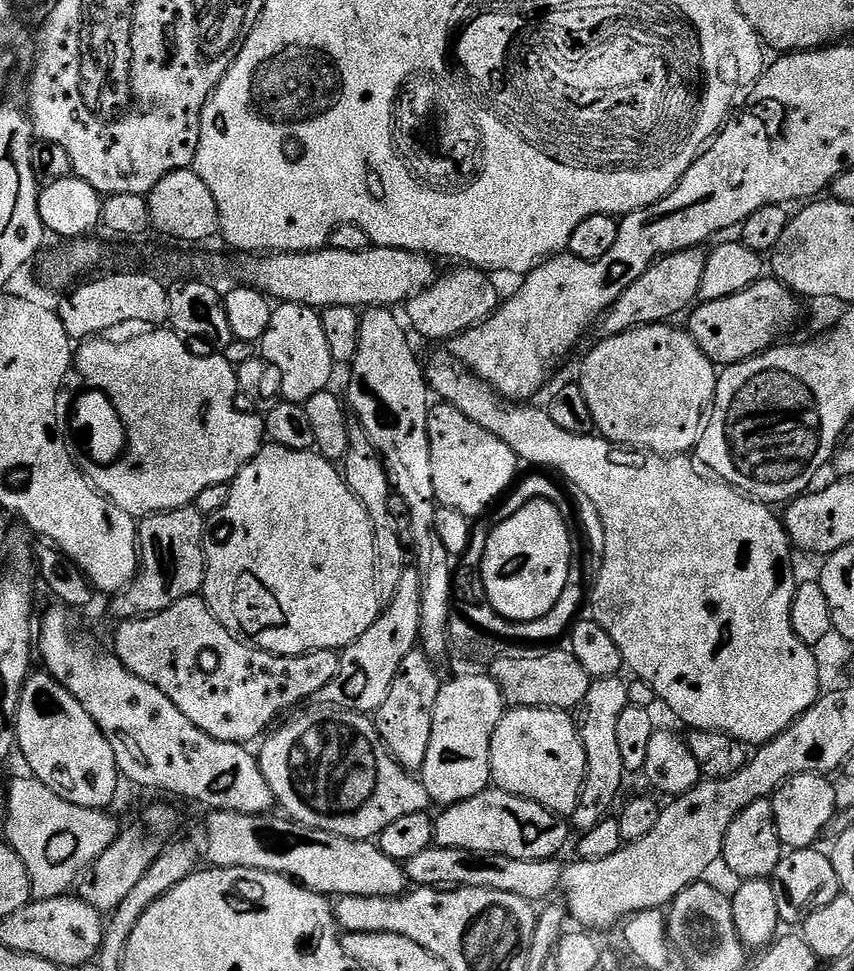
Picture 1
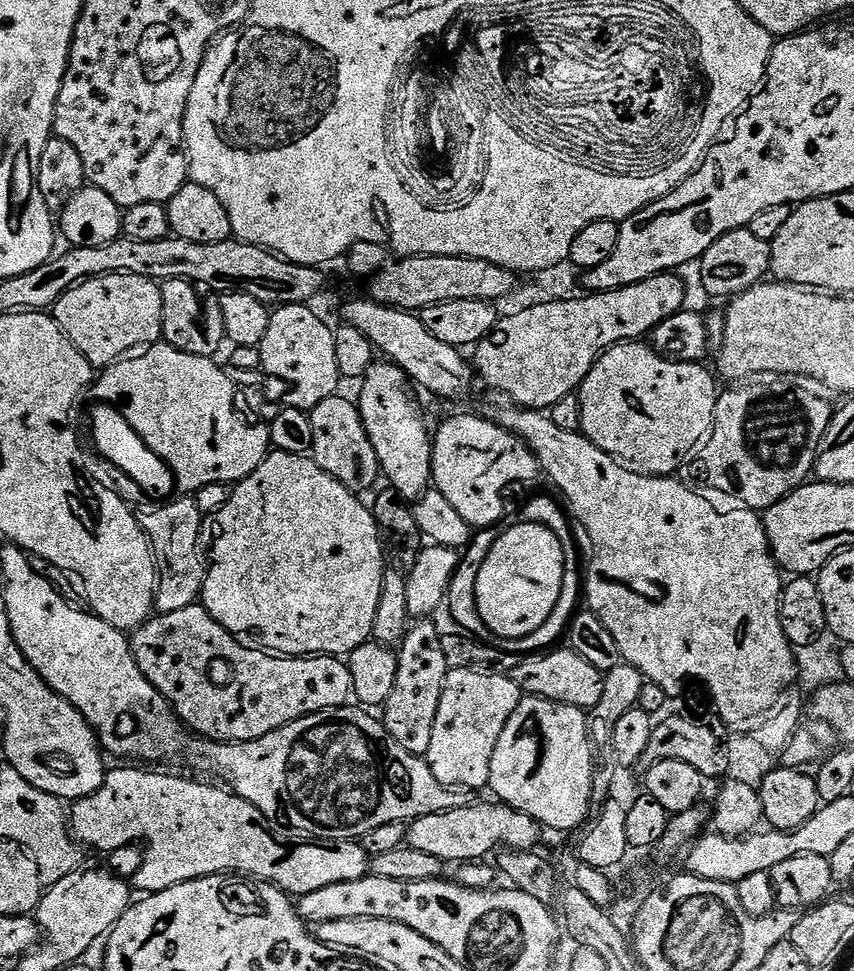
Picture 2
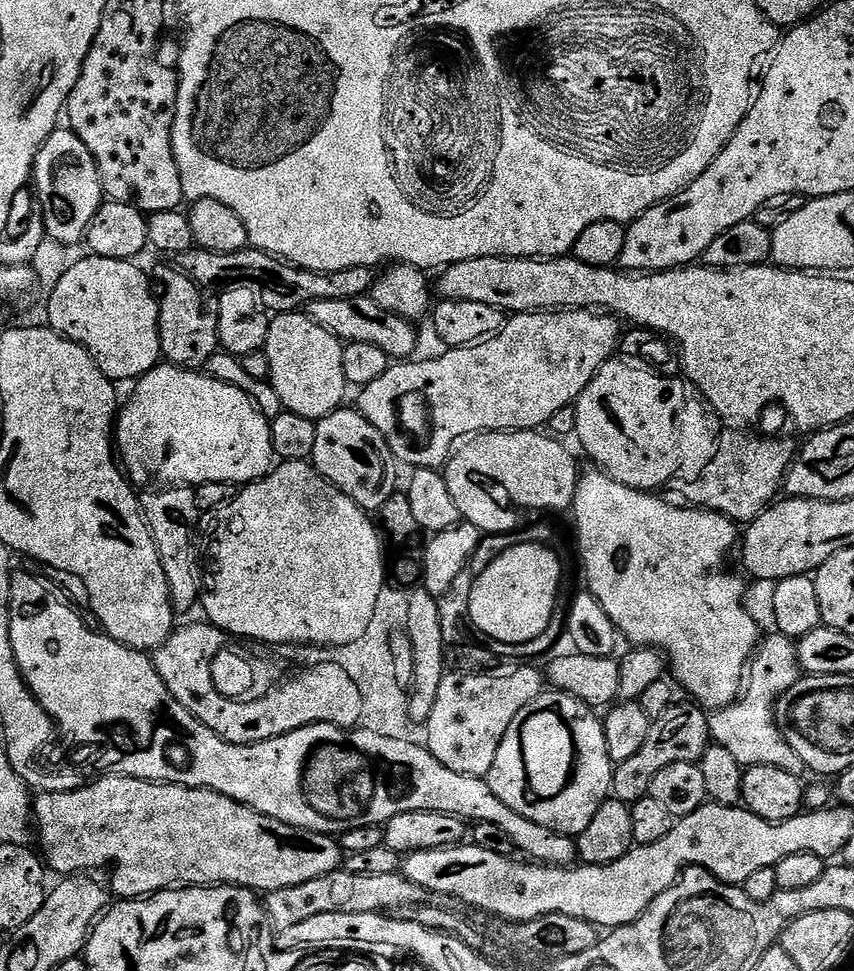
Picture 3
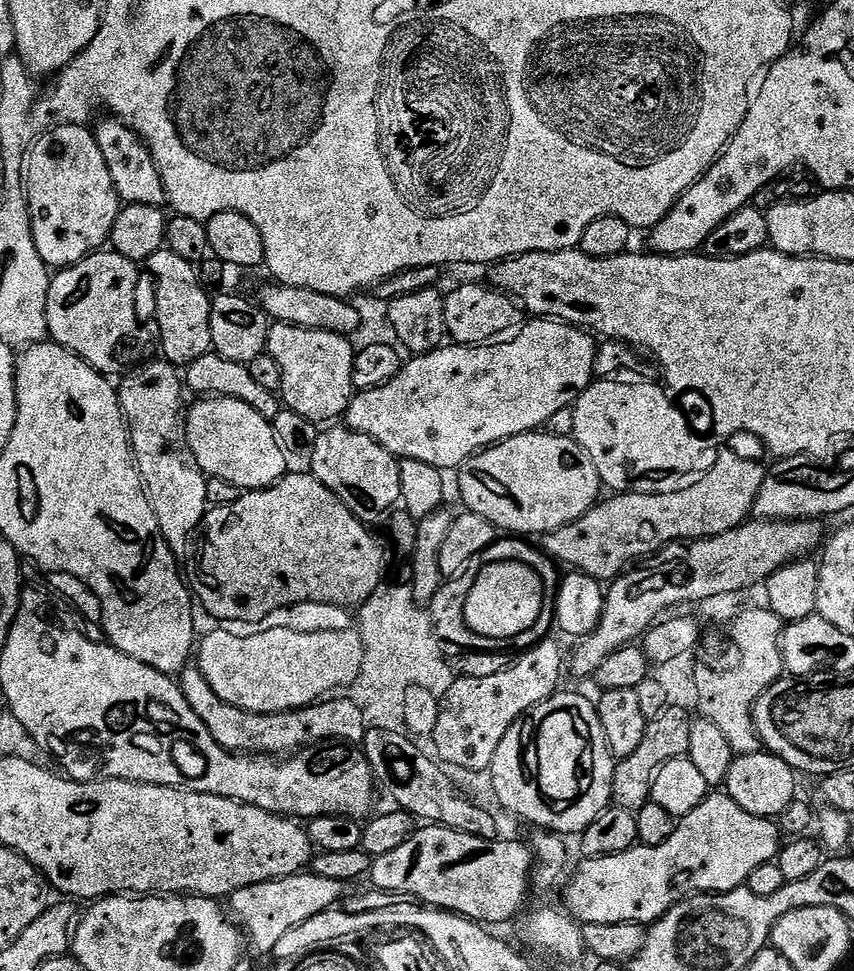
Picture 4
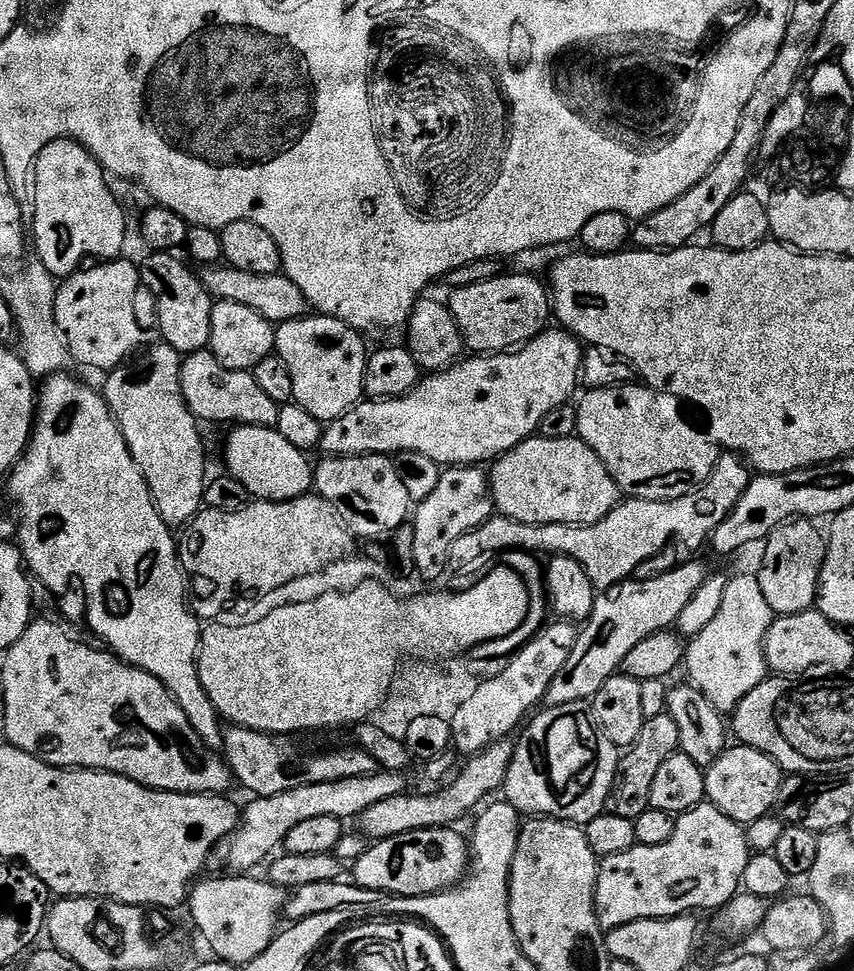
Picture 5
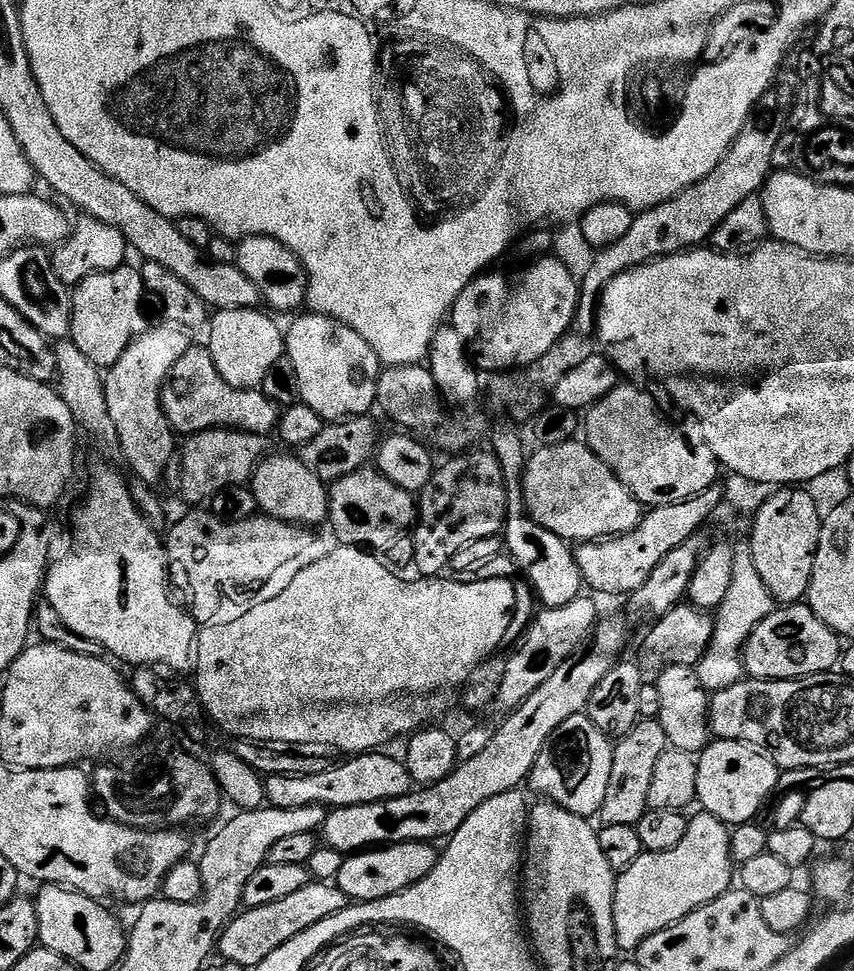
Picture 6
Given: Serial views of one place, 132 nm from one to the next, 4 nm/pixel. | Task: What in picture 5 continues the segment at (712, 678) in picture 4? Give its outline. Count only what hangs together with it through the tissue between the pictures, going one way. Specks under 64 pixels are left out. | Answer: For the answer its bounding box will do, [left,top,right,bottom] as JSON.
[684,573,775,714]

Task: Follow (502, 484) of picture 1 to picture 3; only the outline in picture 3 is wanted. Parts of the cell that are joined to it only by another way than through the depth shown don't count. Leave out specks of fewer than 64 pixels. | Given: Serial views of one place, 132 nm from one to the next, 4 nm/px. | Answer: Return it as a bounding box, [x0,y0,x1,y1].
[443,430,580,534]

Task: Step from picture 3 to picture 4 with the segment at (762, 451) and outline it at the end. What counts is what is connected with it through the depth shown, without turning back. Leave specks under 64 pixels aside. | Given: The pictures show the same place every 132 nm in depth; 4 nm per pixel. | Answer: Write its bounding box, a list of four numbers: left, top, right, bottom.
[542,451,765,582]

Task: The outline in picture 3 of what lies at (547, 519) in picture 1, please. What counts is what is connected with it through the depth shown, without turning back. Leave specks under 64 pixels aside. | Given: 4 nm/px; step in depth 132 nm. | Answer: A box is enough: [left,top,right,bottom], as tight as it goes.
[470,544,560,645]

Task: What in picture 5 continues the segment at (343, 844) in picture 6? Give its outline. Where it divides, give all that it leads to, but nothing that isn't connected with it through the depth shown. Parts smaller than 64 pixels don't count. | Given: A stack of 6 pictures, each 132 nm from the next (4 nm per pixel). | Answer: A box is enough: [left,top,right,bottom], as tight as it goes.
[358,564,709,841]

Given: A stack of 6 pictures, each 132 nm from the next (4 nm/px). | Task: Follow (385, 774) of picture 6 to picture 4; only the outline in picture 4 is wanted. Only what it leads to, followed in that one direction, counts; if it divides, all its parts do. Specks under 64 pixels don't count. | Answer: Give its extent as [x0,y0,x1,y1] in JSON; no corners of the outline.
[178,667,366,758]

